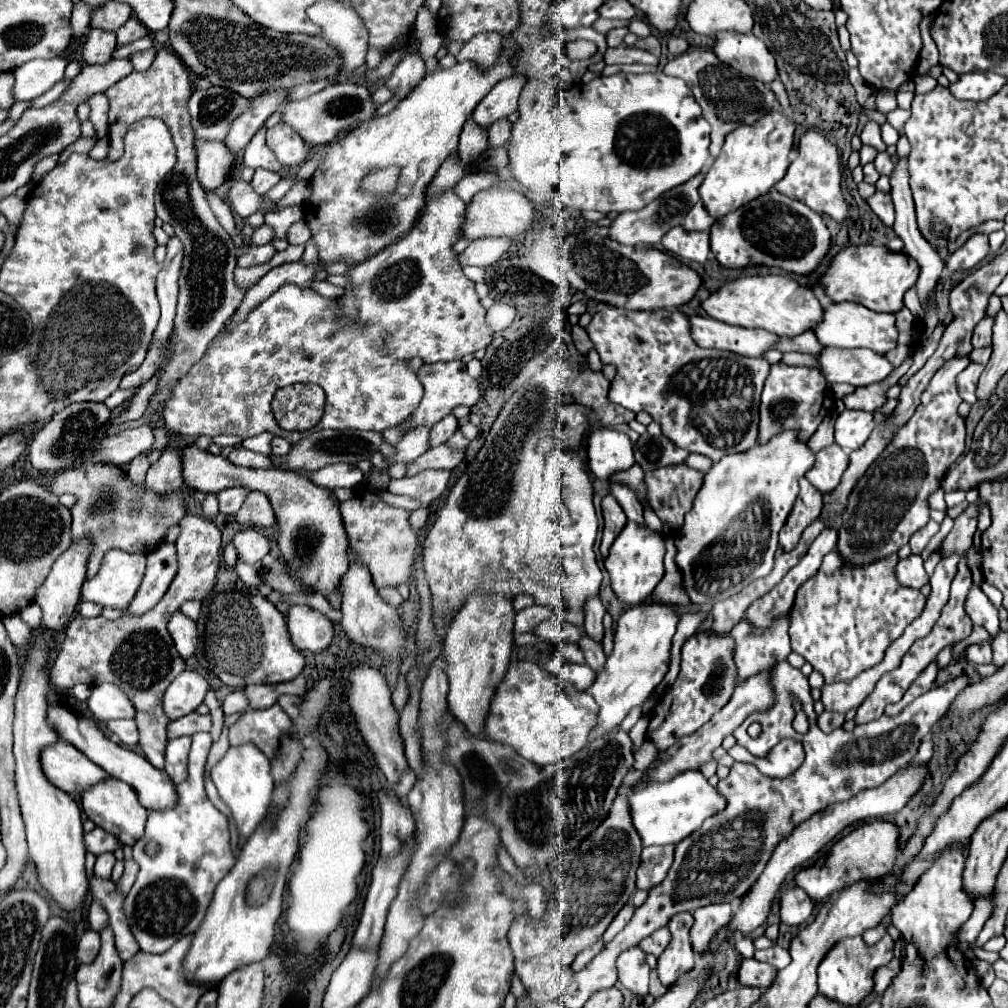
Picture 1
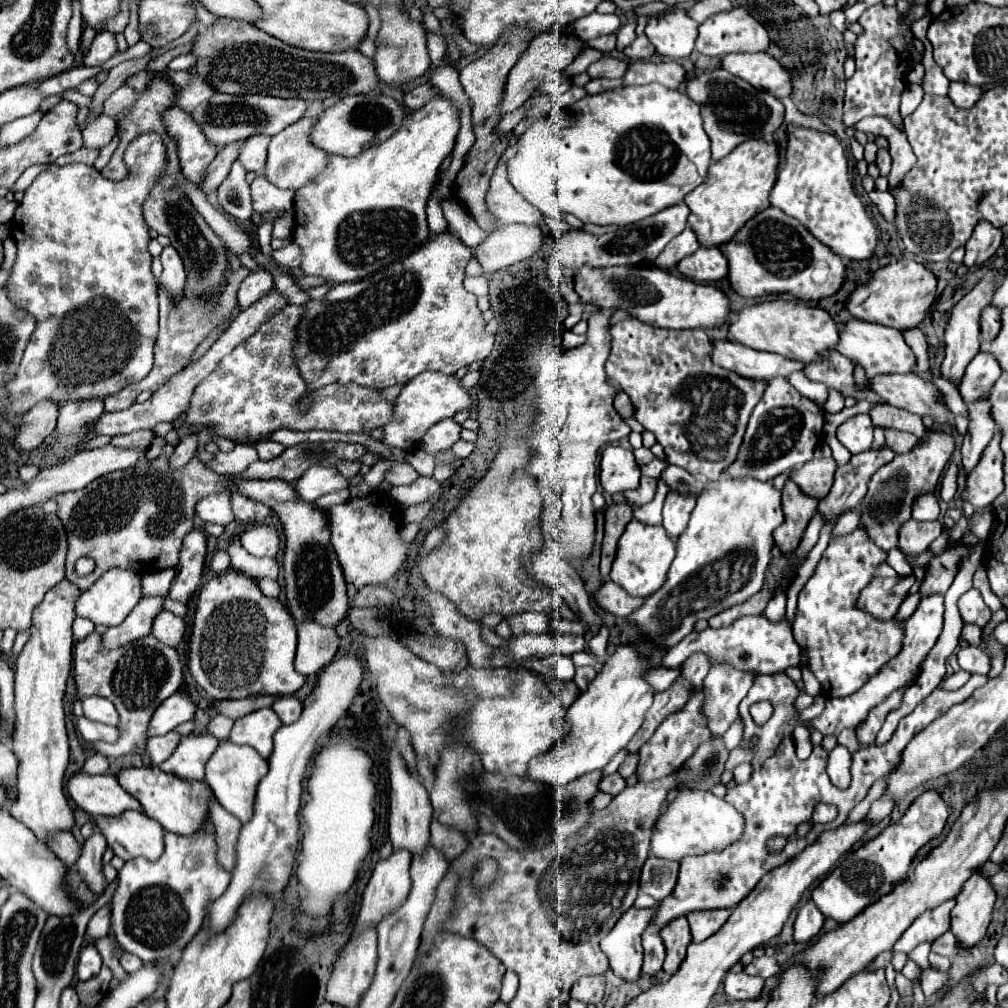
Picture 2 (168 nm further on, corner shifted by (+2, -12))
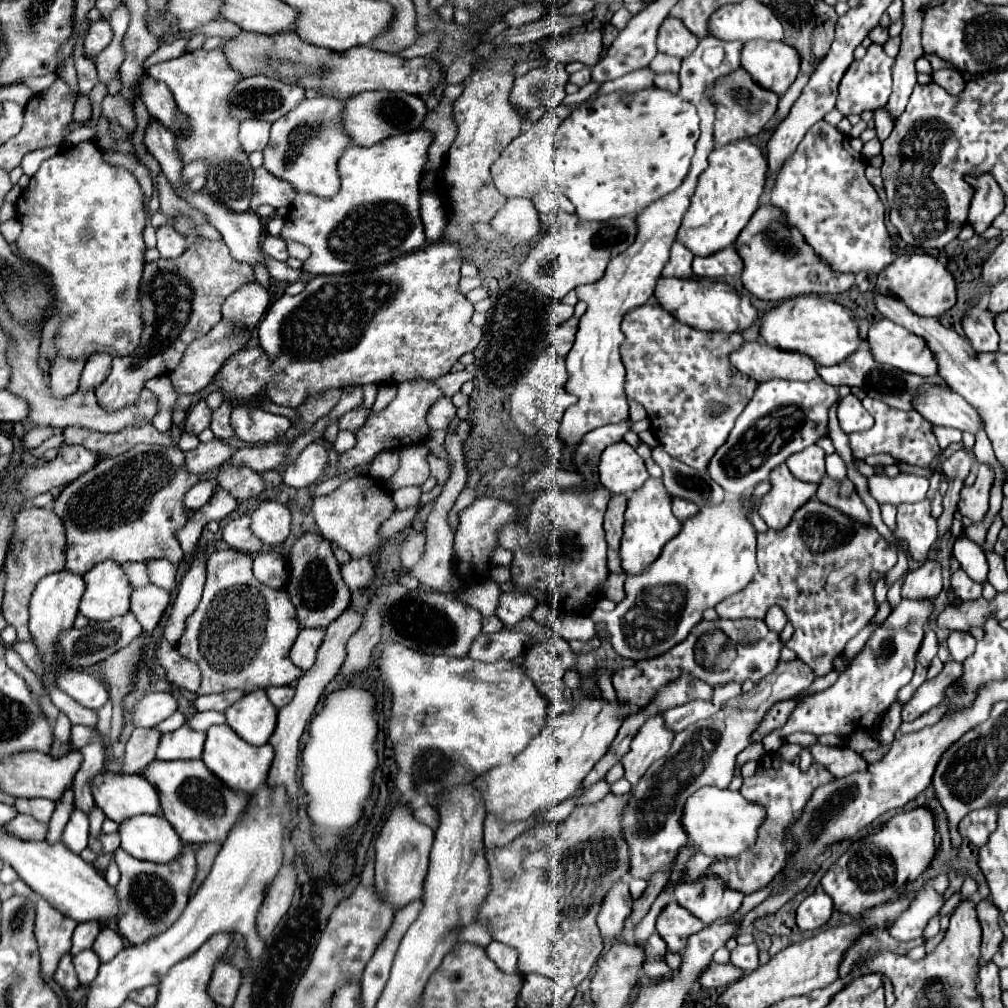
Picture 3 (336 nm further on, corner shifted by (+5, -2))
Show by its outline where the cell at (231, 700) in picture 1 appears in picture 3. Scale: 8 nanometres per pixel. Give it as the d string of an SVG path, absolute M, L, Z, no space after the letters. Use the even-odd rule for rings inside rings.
M203 711L203 713L195 713L191 719L185 721L193 731L207 731L209 725L217 725L217 723L225 723L225 715L223 713L215 713L215 711Z

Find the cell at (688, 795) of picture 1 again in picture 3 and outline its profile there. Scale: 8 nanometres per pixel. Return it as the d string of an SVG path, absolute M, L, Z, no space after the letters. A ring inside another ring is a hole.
M703 787L697 795L689 797L683 823L689 831L689 843L697 845L703 855L709 857L737 857L757 841L757 831L765 821L765 807L745 799L739 791Z

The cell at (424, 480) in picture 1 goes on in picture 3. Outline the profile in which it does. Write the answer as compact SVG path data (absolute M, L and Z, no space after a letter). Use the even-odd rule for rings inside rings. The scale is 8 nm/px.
M414 443L399 450L399 469L387 481L389 489L401 489L407 485L423 485L429 479L429 449L425 443Z

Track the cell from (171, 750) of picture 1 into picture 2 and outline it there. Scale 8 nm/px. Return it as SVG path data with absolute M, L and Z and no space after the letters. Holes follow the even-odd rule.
M186 735L184 741L172 753L172 757L168 757L160 765L160 769L186 781L202 781L204 765L208 763L216 747L218 739L214 735Z

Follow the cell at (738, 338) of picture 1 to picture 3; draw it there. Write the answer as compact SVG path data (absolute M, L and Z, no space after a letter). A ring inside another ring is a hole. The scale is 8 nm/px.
M763 341L745 343L739 351L733 351L731 363L755 379L757 383L771 379L793 379L793 381L813 381L819 377L817 363L807 355L797 355L795 351L781 351L769 347Z

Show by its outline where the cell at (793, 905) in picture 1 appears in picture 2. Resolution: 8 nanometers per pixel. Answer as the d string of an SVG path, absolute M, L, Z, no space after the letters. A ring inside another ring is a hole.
M808 901L800 911L798 917L794 921L794 941L802 943L802 941L810 941L814 935L818 935L818 931L824 925L824 915L818 911L818 907Z

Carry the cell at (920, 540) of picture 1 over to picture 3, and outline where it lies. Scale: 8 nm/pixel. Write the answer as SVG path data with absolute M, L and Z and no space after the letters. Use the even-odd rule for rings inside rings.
M929 501L897 505L897 529L893 535L907 543L911 561L927 561L929 549L937 539L937 523L931 517Z

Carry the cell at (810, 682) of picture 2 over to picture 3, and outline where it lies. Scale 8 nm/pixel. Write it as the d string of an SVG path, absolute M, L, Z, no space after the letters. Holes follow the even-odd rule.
M817 497L799 507L783 529L757 531L757 573L745 589L729 599L723 599L715 611L725 619L763 619L773 605L779 605L793 625L793 637L787 647L805 659L817 675L827 675L833 669L835 657L839 657L849 639L853 639L877 613L873 599L873 583L869 583L869 571L881 571L885 575L897 563L897 547L887 543L873 525L853 521L845 513L821 503Z

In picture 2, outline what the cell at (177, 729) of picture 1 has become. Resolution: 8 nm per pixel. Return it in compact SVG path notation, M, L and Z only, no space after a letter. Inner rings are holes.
M170 731L162 737L148 739L148 757L152 759L152 765L160 765L162 761L166 761L174 753L180 741L182 741L182 735L178 731Z

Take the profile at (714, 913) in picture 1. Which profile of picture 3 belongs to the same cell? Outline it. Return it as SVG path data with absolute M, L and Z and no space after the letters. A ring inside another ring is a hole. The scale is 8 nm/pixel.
M707 875L703 881L689 881L675 887L675 899L705 925L731 917L743 901L743 893L731 889L717 875Z

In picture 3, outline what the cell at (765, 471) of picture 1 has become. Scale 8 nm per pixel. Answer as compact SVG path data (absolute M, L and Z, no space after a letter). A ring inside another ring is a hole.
M725 499L725 501L723 501L721 505L717 505L717 507L705 507L705 509L701 509L697 515L689 517L689 519L683 523L679 535L673 537L673 539L663 547L661 555L647 567L647 571L641 571L639 575L629 575L629 577L627 577L627 581L625 581L625 599L615 607L613 613L601 613L601 619L607 623L607 629L609 629L609 637L611 637L613 651L615 651L617 655L621 655L623 659L631 659L631 661L643 661L643 659L653 659L653 657L659 657L659 655L667 653L671 647L675 647L677 643L681 643L681 641L689 635L689 631L703 619L703 611L705 611L705 609L715 607L715 605L717 605L719 601L723 601L725 597L741 591L741 589L753 579L753 575L757 573L757 563L755 563L757 537L755 537L753 525L747 521L747 513L749 513L749 501L745 501L745 499L731 499L731 501Z

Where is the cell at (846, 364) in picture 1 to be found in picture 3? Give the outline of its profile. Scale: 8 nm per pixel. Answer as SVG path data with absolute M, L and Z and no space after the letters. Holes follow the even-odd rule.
M931 387L921 391L915 407L933 425L953 427L959 431L969 431L977 435L983 429L983 419L975 407L971 407L955 391L941 391L941 387Z

